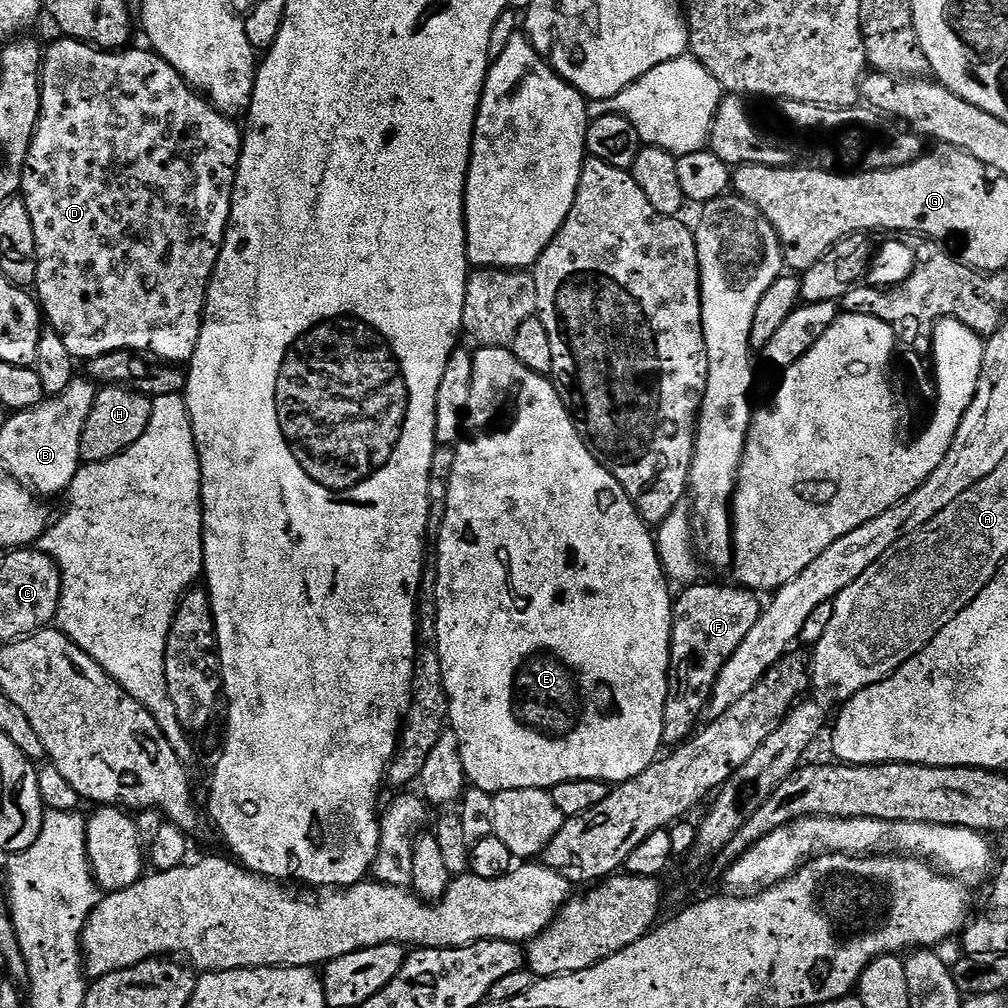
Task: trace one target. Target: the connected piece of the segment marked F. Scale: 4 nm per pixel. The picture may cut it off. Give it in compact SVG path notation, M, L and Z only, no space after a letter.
M697 582L685 587L681 591L684 593L681 596L679 593L672 605L672 645L670 646L670 666L668 667L668 693L662 722L664 744L668 746L683 744L689 736L697 731L708 707L708 699L712 696L714 682L718 682L718 674L722 670L722 666L726 666L726 662L732 657L734 650L738 650L738 646L742 646L742 638L746 638L746 634L750 634L754 622L758 622L762 611L762 600L761 604L759 600L761 597L755 591L743 586L733 586L731 583L729 583L730 585L704 583Z

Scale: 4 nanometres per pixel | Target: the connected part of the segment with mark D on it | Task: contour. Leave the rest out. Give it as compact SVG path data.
M59 39L44 48L44 63L40 66L40 117L20 183L26 210L30 210L30 222L34 222L34 242L38 246L38 274L34 285L38 303L47 323L48 320L52 323L49 324L51 331L66 342L66 350L70 350L77 361L87 362L102 354L127 350L133 354L147 354L172 366L183 365L191 361L198 346L204 306L208 303L208 284L212 281L212 271L216 269L232 213L232 187L236 184L236 167L240 165L242 147L241 129L236 129L235 119L222 115L196 89L189 88L178 70L157 52L143 52L135 46L127 50L101 50L83 40Z

